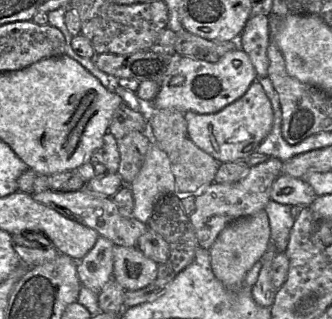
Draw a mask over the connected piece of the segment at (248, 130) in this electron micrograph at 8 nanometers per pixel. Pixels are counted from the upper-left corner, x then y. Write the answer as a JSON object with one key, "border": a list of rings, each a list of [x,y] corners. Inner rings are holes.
{"border":[[[254,81],[246,93],[216,113],[184,113],[189,138],[219,163],[245,160],[256,153],[273,125],[273,110],[262,85]]]}

